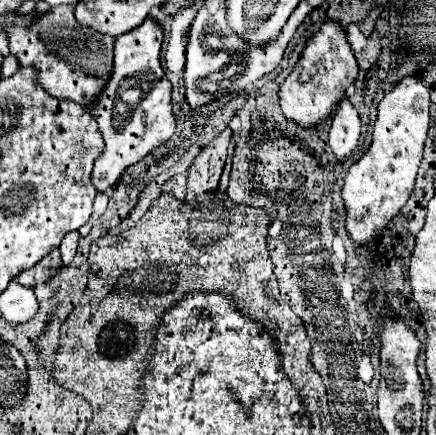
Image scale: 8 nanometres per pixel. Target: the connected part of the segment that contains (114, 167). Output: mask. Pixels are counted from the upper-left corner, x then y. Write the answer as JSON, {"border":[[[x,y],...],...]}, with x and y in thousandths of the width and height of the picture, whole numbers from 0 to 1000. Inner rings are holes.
{"border":[[[335,41],[321,64],[266,87],[257,175],[229,230],[202,239],[239,317],[239,349],[211,395],[211,418],[225,441],[243,441],[261,428],[294,382],[321,372],[344,345],[376,331],[404,303],[404,267],[390,239],[394,193],[376,189],[381,170],[367,152],[372,78],[372,60],[353,41]]]}

